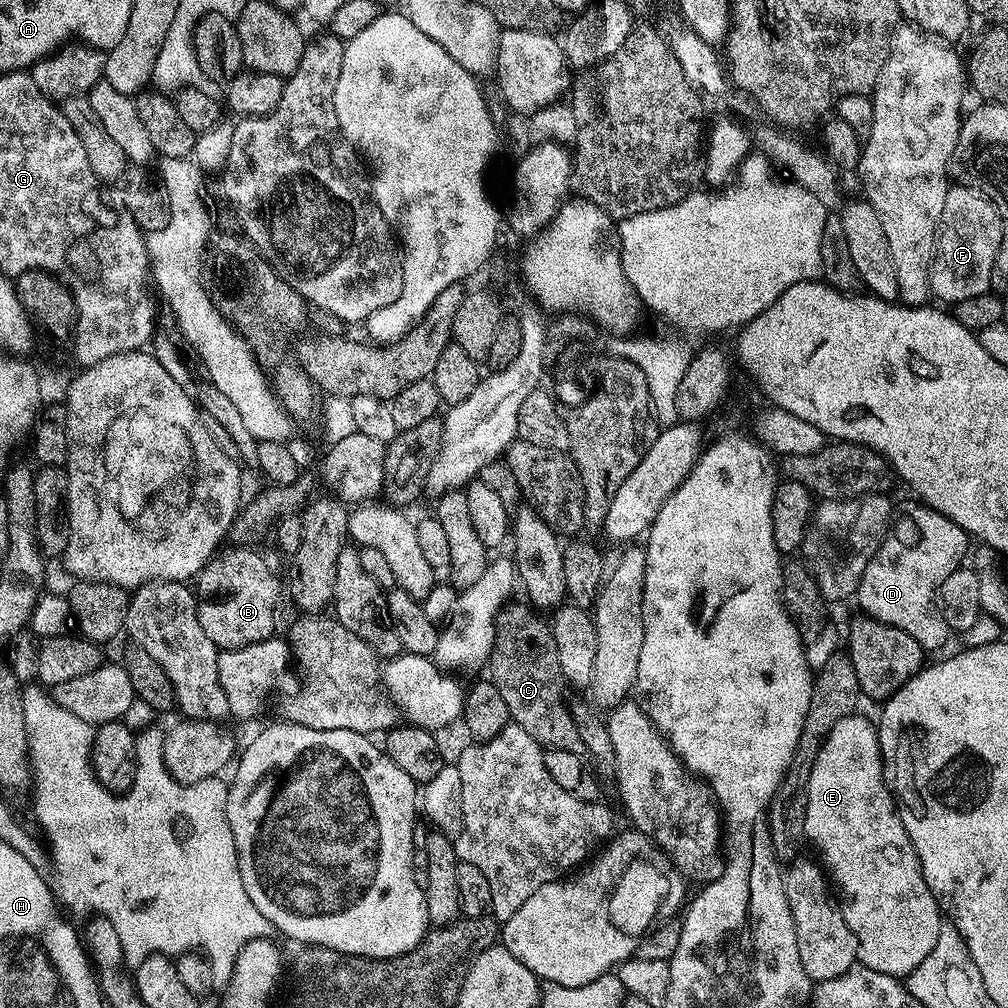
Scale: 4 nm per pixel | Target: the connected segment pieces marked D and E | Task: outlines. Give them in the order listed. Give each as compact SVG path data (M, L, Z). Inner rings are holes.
M923 502L915 503L901 512L899 509L893 515L880 549L876 551L870 566L866 566L866 574L862 574L862 582L854 600L855 603L860 603L859 611L863 615L872 616L878 622L910 634L910 638L914 638L914 642L918 642L918 646L922 646L925 653L932 654L947 642L948 636L950 637L948 623L942 618L936 599L942 582L946 582L946 578L950 578L950 574L954 574L954 570L958 570L965 563L964 555L968 556L970 552L970 537L954 522L950 522L950 518L938 514Z
M860 715L842 718L830 730L822 750L818 750L806 794L806 840L820 851L822 867L838 893L842 918L846 918L846 926L850 926L858 942L859 963L887 976L907 978L914 966L934 950L942 913L930 886L926 886L920 859L910 842L910 834L906 834L906 826L902 826L896 798L884 780L877 725Z

